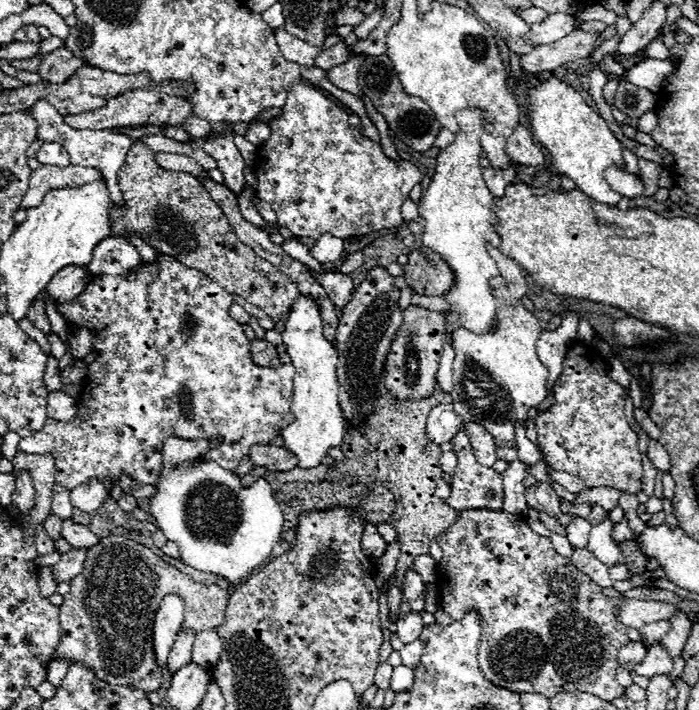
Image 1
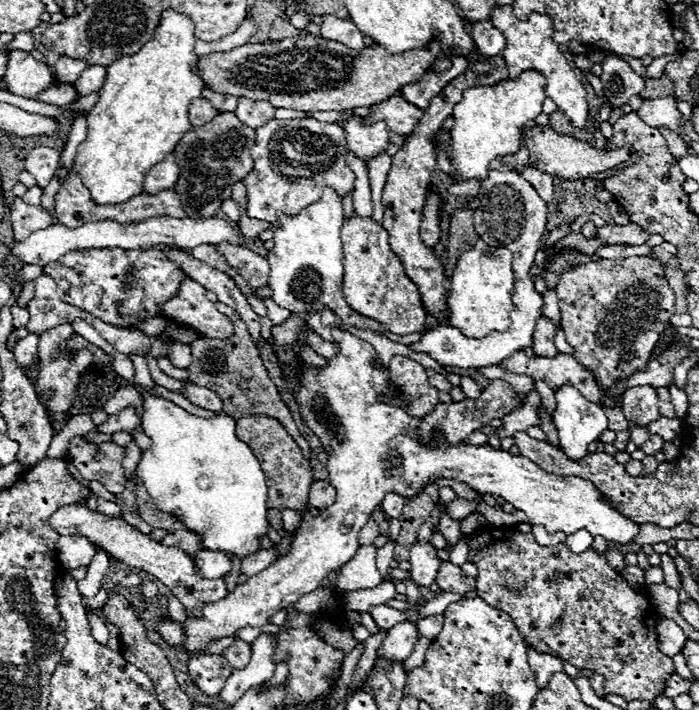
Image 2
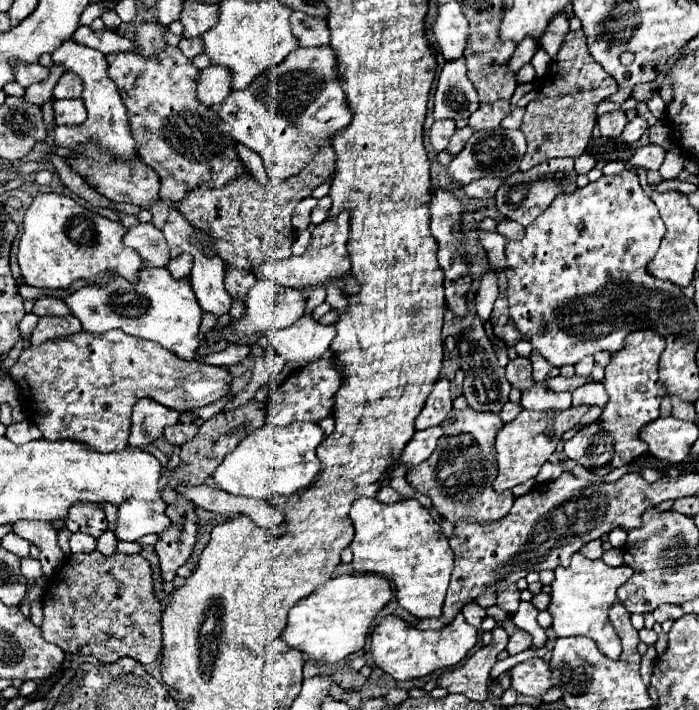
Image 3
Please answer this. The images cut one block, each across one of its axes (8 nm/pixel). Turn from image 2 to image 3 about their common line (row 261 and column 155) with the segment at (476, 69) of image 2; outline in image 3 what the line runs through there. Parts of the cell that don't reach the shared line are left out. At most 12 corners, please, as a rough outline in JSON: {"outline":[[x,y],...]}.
{"outline":[[140,398],[132,412],[130,446],[140,448],[176,424],[178,410]]}

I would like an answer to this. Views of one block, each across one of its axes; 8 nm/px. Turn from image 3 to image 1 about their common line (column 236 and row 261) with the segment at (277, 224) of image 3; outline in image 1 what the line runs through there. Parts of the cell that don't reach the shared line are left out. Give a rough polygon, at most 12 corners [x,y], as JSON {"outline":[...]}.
{"outline":[[132,144],[112,236],[208,274],[278,322],[300,296],[192,174]]}

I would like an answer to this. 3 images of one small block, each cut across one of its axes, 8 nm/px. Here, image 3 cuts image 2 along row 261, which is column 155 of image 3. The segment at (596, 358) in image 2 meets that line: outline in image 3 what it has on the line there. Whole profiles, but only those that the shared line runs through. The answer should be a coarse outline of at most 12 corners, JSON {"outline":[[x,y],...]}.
{"outline":[[70,554],[42,636],[102,664],[162,650],[140,554]]}

